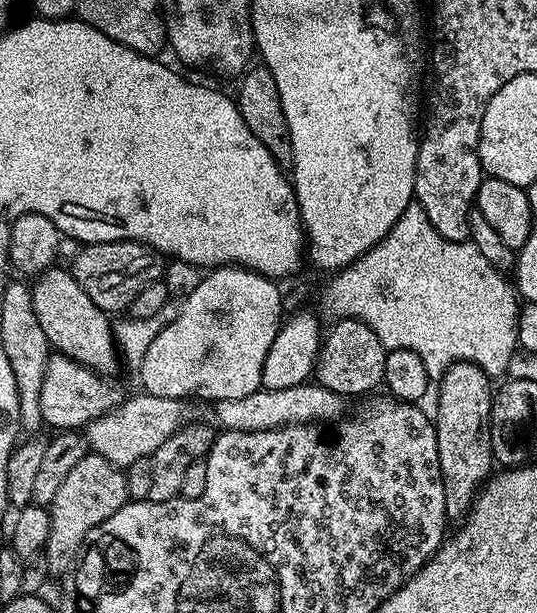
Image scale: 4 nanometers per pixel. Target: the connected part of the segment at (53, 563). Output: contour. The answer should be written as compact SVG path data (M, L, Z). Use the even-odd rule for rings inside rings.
M87 453L83 459L76 461L68 478L60 484L56 497L52 497L48 504L50 532L44 548L44 562L49 574L62 577L73 571L88 533L96 529L96 525L108 521L108 517L112 517L112 513L116 513L127 501L126 473L123 468L93 453Z

